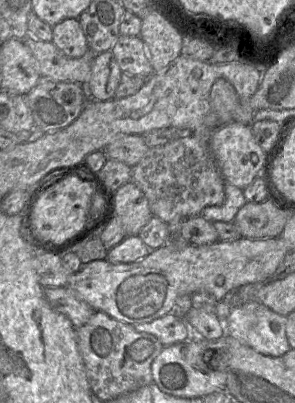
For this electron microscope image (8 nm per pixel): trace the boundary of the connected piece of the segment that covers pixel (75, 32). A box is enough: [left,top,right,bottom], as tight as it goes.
[52,19,90,58]

